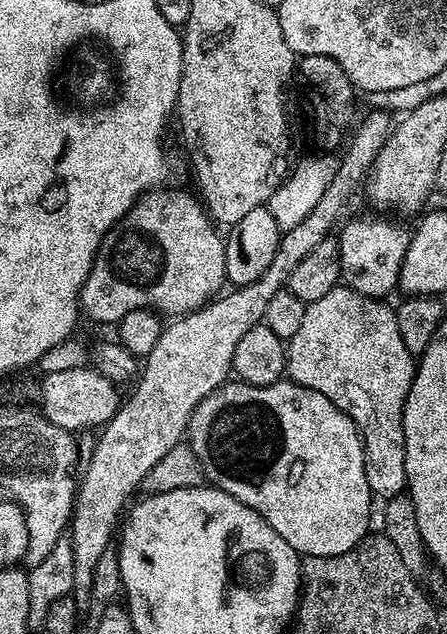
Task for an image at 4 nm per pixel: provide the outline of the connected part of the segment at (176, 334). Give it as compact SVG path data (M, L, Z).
M370 110L370 113L363 118L362 125L355 130L354 137L351 138L350 145L347 146L342 160L340 156L337 161L332 182L328 182L328 190L324 190L320 202L316 202L312 214L308 214L308 218L304 218L304 222L283 231L276 250L276 258L272 258L272 263L268 265L268 270L264 270L262 277L256 282L243 284L230 290L234 292L228 293L229 291L227 291L225 294L219 295L209 304L205 304L203 308L197 308L195 312L187 312L185 316L171 319L163 327L160 338L156 338L156 346L152 346L150 353L144 357L140 375L133 385L133 387L135 386L134 393L127 400L125 397L124 403L119 407L116 415L107 424L102 425L97 433L97 436L99 435L98 441L95 442L94 450L90 454L90 461L86 464L86 473L83 476L81 473L80 481L76 486L74 509L68 523L68 539L74 551L74 591L72 595L79 605L86 606L86 603L91 603L90 592L96 562L99 561L100 554L103 554L115 539L120 528L120 521L123 519L128 505L135 499L136 493L142 487L144 474L148 474L148 470L152 470L152 466L156 466L156 462L160 462L160 458L164 458L164 454L168 454L168 450L172 450L172 446L183 443L192 410L196 406L200 406L200 402L204 398L208 398L208 394L212 394L212 390L227 383L234 367L232 354L236 350L236 342L240 342L240 338L244 338L244 334L248 334L248 330L252 330L252 326L263 323L264 310L268 310L268 302L281 288L287 287L292 270L296 270L296 266L300 266L300 262L339 227L340 221L347 215L345 212L346 207L350 204L350 199L357 192L359 195L360 189L365 185L366 177L370 175L370 167L374 165L376 154L380 154L380 150L386 139L390 137L391 131L391 117L381 110Z

